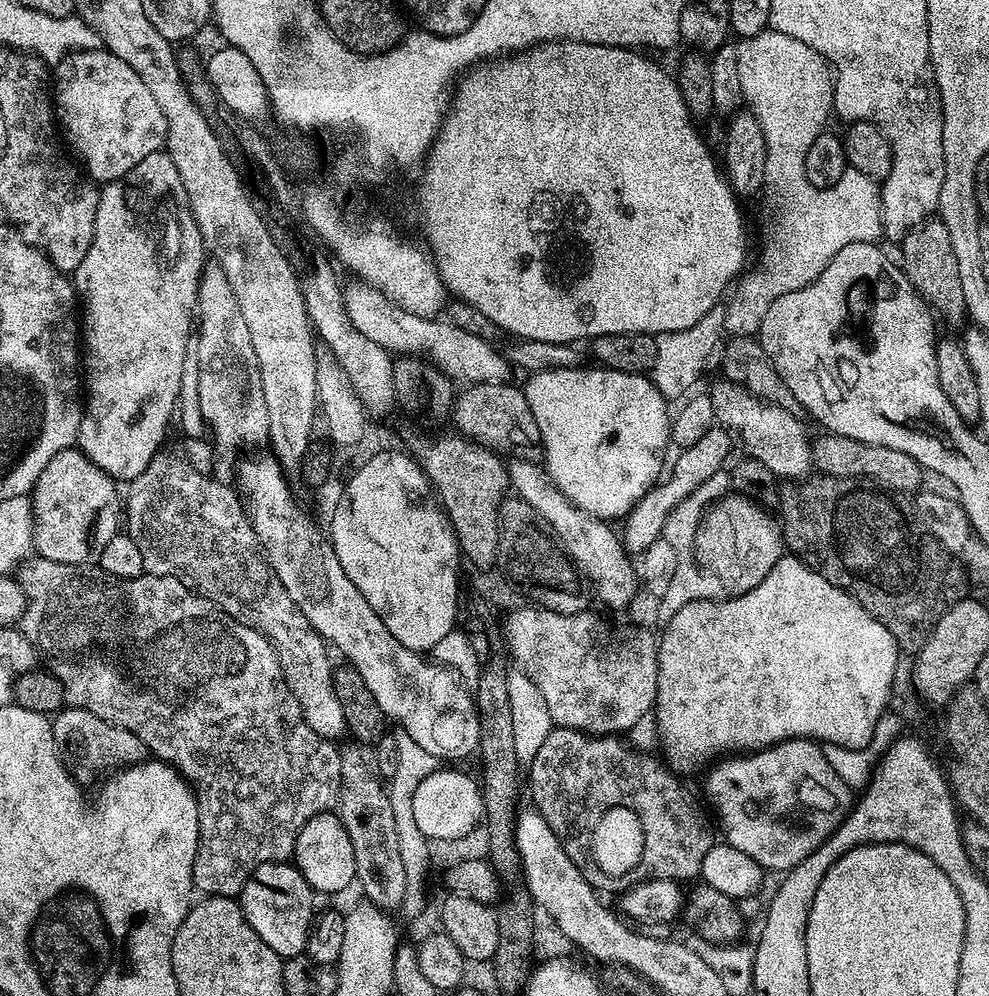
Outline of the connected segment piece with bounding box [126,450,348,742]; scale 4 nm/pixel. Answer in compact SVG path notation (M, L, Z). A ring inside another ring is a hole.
M167 450L157 452L150 466L127 488L126 532L142 550L145 573L178 578L187 588L220 605L238 622L257 628L276 649L306 726L323 740L339 741L339 736L348 732L348 723L334 687L329 645L306 622L302 610L294 606L286 586L282 586L268 565L268 557L254 534L237 489L203 476L186 457Z

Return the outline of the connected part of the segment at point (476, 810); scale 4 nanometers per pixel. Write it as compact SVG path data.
M437 767L434 774L422 778L418 790L414 790L414 822L418 822L418 830L422 830L429 841L460 840L470 835L479 824L481 827L485 819L481 785L456 768L459 767Z

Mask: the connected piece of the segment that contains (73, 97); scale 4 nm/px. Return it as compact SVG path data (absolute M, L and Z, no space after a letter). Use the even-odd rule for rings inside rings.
M104 48L99 49L81 49L78 52L69 53L60 65L57 65L54 70L55 82L54 82L54 108L56 111L57 119L62 120L65 130L68 132L68 138L75 150L80 154L79 159L84 160L83 167L87 172L87 175L97 183L105 184L110 181L116 181L118 178L124 177L142 162L146 155L159 151L166 143L168 138L168 123L166 122L165 114L162 113L162 108L154 99L154 94L150 93L147 89L145 82L142 78L139 78L135 73L134 68L128 63L122 61L112 52Z

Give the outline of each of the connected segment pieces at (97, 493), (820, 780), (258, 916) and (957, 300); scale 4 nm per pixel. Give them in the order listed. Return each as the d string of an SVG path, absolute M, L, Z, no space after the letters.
M79 447L64 448L50 462L46 462L46 470L32 487L32 547L35 555L41 560L62 562L63 564L87 564L99 561L102 546L110 542L118 534L122 524L122 496L116 493L117 481L108 476Z
M784 740L758 752L732 754L717 759L707 772L704 788L716 803L716 812L724 827L723 839L730 846L742 850L742 854L750 854L761 868L773 868L779 874L797 868L806 857L818 851L839 830L854 808L853 789L834 774L821 745L811 740Z
M292 862L263 864L252 871L252 876L238 893L240 908L252 929L277 952L281 958L301 955L308 946L308 931L314 923L312 899L314 893L300 869Z
M929 218L907 232L899 248L904 273L908 275L908 281L916 287L925 304L935 309L939 315L941 312L952 324L960 324L966 320L958 265L954 259L947 226L939 218Z

